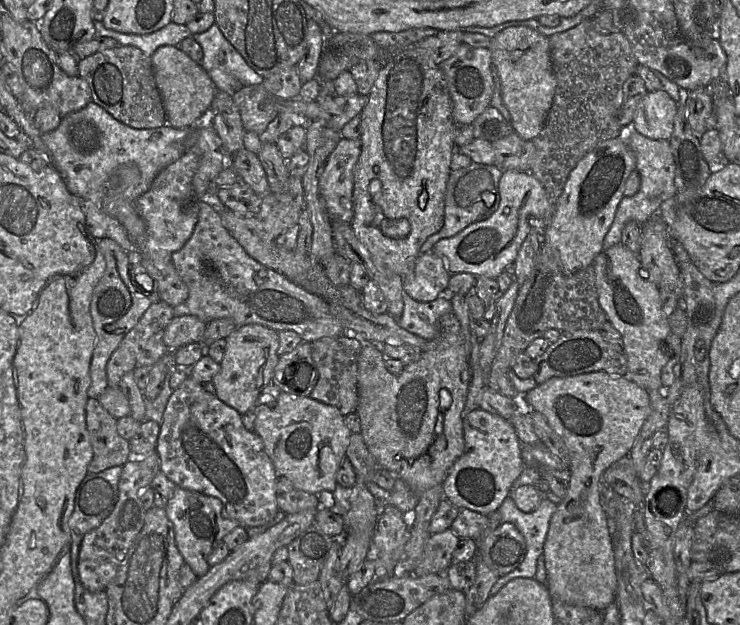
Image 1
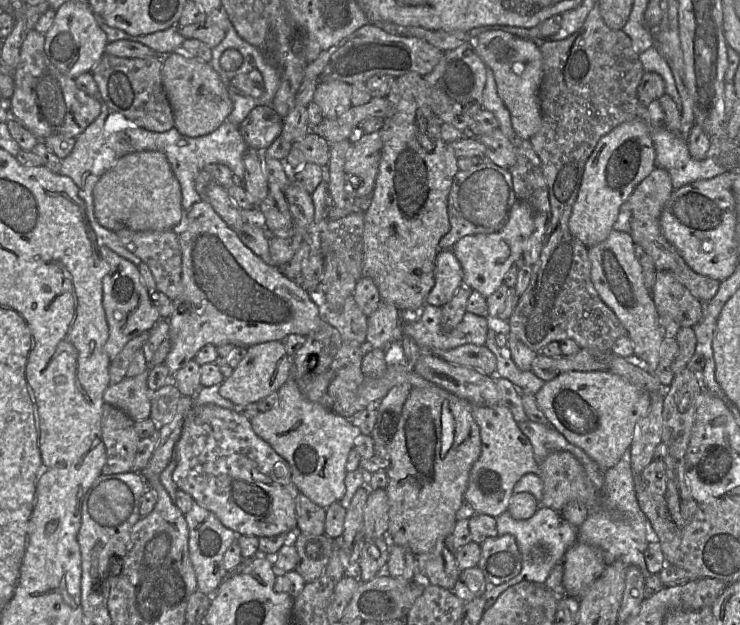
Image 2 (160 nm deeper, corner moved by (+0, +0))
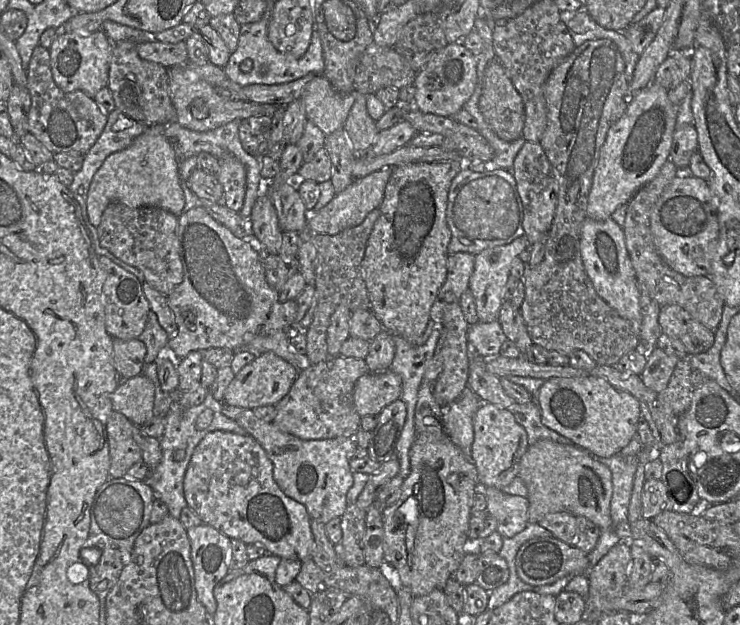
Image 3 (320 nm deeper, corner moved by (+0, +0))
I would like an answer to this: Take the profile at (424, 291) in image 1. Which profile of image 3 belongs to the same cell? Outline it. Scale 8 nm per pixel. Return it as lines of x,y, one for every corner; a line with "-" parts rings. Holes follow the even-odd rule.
466,252
449,254
447,259
447,276
438,292
437,299
444,301
447,292
455,295
455,300
469,289
469,280
473,273
475,255

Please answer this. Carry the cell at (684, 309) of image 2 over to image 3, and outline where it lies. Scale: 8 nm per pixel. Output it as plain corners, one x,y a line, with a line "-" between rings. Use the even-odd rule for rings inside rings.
678,305
661,307
658,322
662,332
679,339
691,356
706,352
714,343
715,333

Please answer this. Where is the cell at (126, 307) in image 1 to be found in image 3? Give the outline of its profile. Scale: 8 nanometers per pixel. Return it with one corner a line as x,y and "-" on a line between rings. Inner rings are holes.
106,256
98,257
99,263
105,271
104,280
104,320
108,334
113,339
138,339
143,332
150,304
147,300
142,283
139,279

